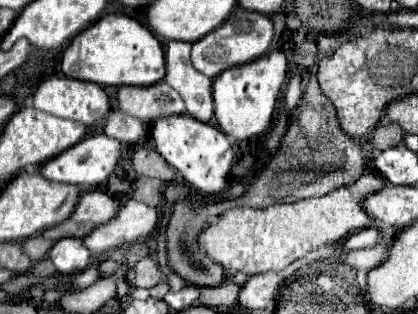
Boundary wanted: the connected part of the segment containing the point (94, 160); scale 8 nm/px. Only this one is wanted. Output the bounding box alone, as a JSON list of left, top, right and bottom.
[41,134,121,188]

